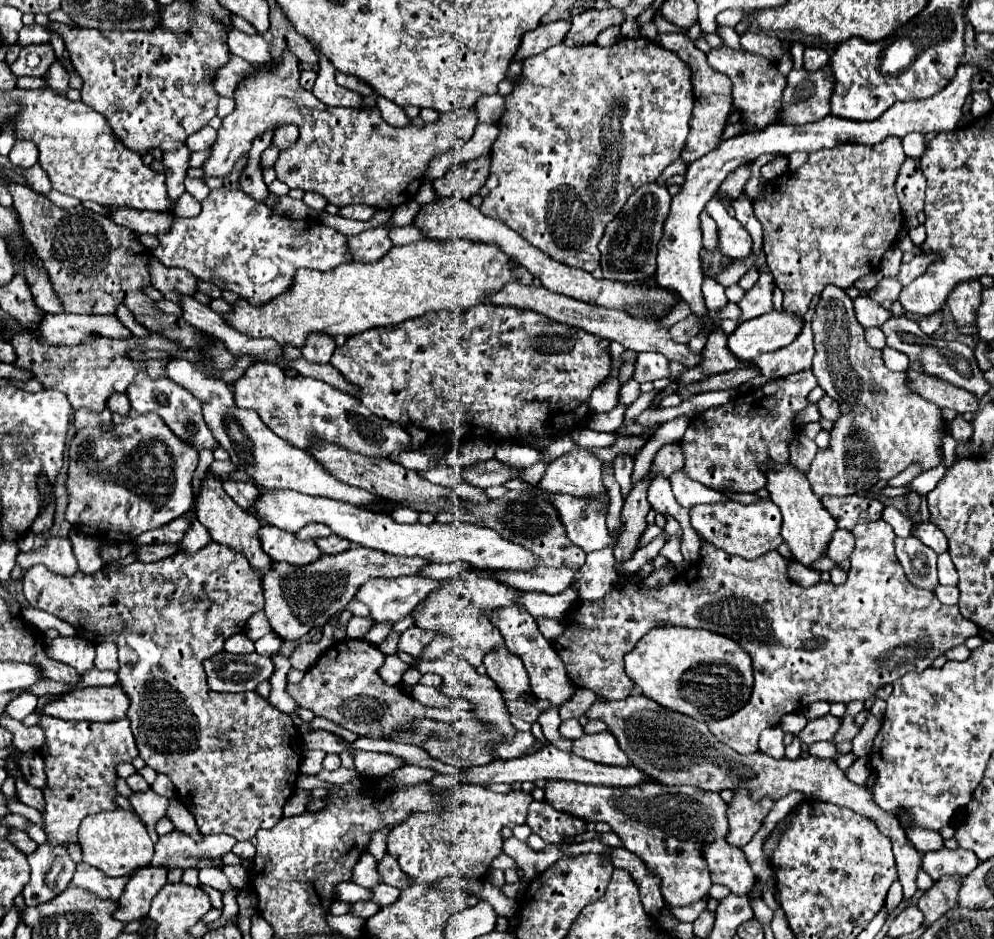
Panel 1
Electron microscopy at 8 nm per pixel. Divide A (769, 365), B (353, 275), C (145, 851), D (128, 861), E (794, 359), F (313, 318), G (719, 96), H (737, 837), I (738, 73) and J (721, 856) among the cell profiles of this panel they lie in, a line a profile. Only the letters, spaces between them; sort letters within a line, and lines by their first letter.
A E
B F
C D
G
H
I
J

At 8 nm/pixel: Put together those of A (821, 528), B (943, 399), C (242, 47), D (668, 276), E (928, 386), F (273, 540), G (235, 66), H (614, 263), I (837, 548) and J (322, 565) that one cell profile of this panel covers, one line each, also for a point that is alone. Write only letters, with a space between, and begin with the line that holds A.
A
B E
C
D
F
G
H
I
J

